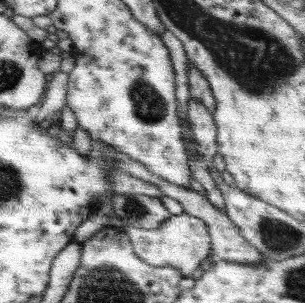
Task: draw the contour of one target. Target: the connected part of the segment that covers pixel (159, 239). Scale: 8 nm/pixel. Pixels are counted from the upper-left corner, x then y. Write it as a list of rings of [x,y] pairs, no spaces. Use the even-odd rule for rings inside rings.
[[[183,213],[179,214],[179,216],[171,216],[155,229],[142,229],[128,225],[124,221],[122,221],[121,226],[127,232],[135,254],[143,262],[147,262],[151,266],[175,268],[183,277],[191,277],[200,262],[211,251],[211,239],[207,224],[189,214]]]

